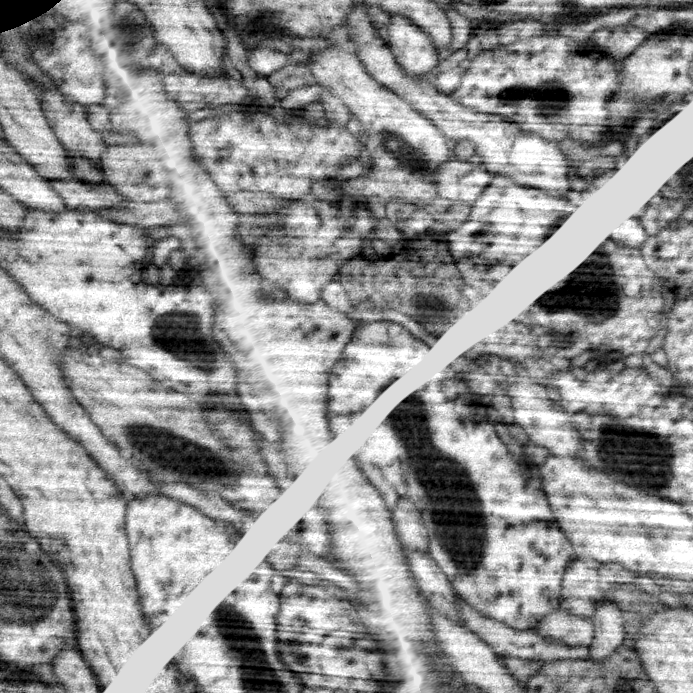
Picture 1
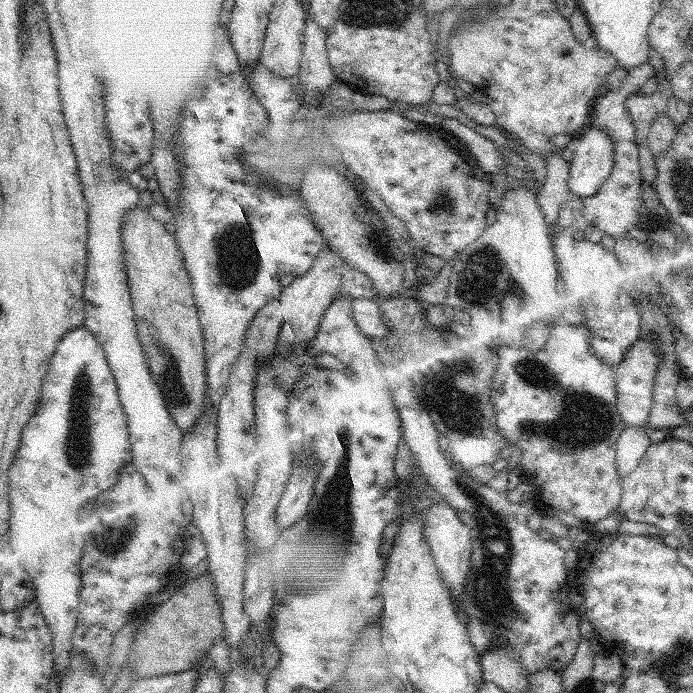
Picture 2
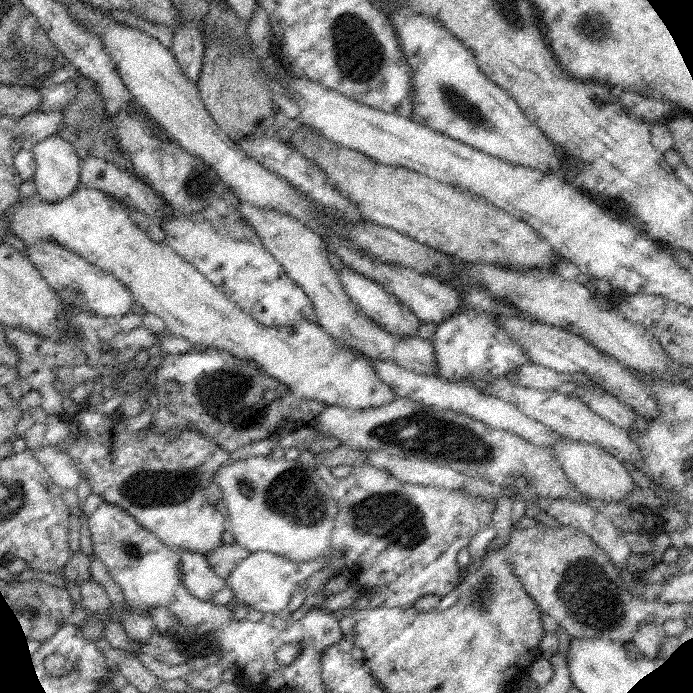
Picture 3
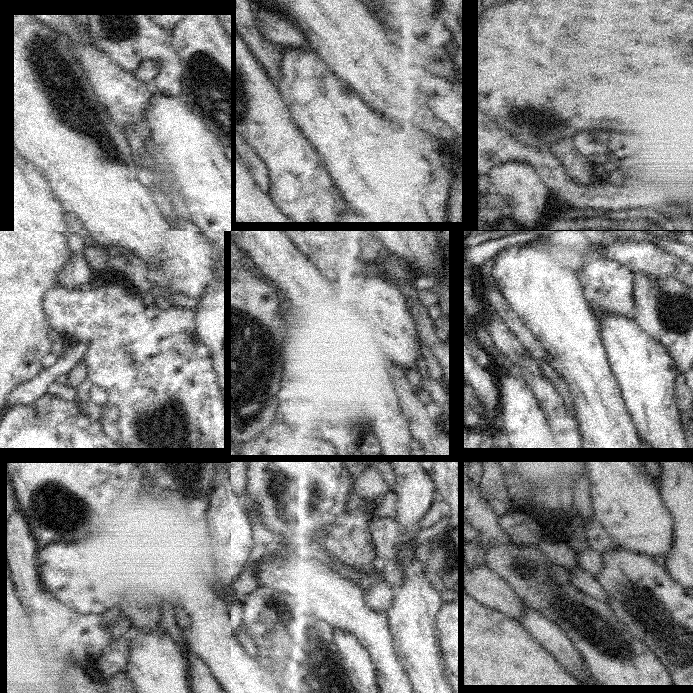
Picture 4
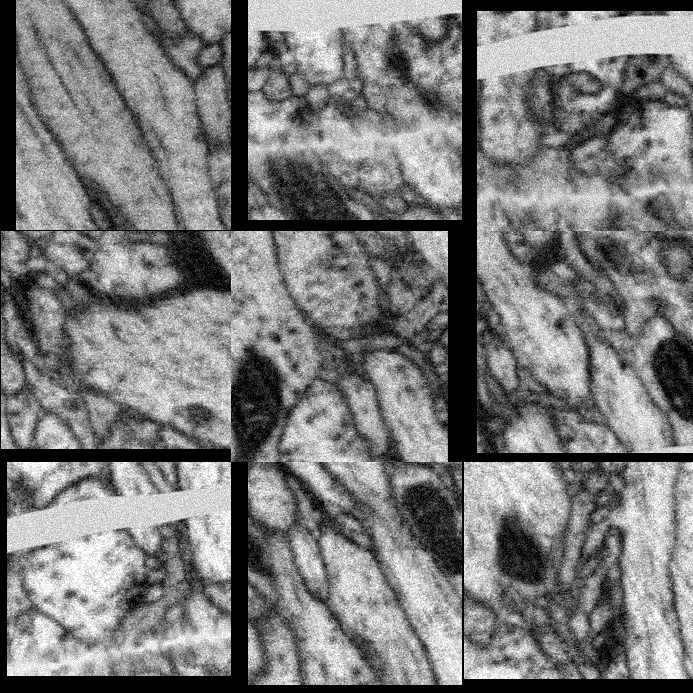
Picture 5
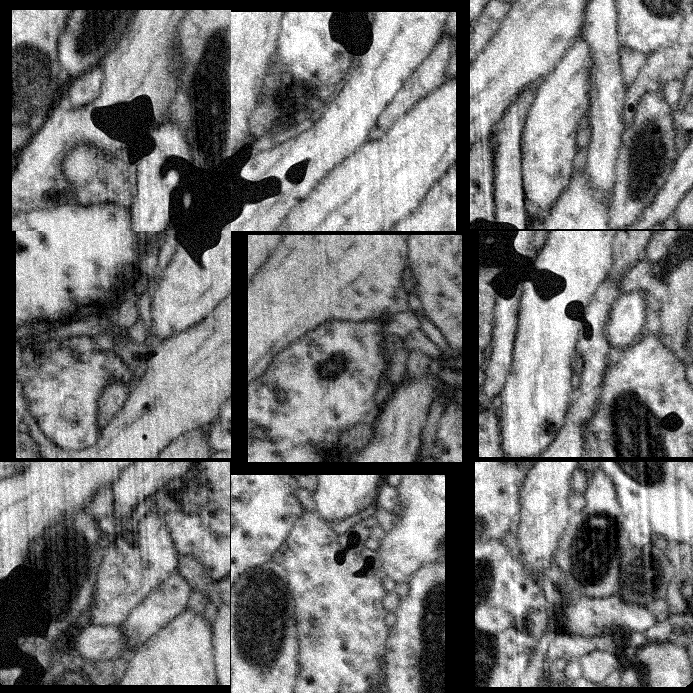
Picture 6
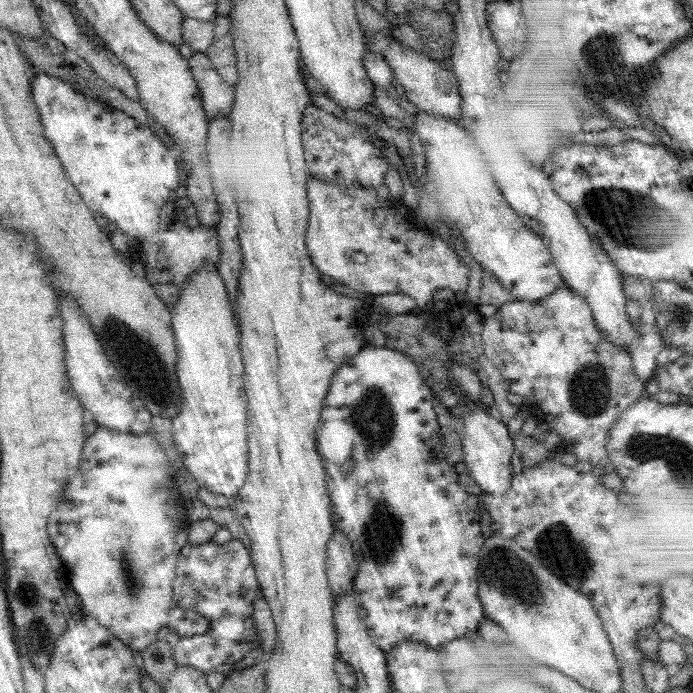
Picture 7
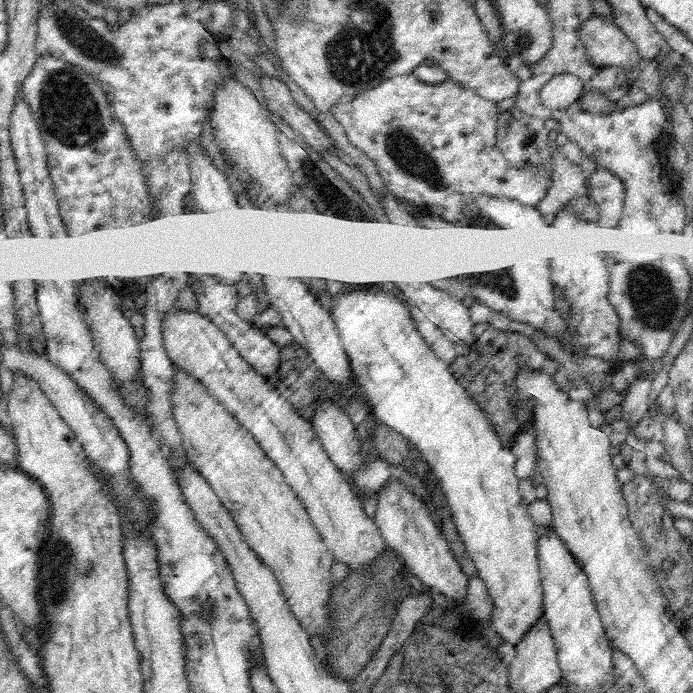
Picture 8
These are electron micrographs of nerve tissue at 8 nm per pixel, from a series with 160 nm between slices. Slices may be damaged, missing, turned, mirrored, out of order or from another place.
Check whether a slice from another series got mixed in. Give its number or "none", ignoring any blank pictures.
none

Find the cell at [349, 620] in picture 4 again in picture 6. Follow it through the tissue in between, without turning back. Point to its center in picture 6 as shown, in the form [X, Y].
[135, 563]

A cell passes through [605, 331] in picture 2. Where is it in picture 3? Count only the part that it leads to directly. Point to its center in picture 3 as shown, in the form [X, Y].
[202, 582]

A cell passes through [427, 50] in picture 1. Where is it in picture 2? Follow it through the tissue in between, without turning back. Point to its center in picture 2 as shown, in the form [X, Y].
[595, 155]

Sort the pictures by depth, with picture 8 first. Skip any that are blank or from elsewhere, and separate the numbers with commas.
8, 3, 2, 1, 7, 6, 5, 4

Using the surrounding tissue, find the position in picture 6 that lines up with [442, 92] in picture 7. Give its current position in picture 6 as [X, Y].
[602, 215]

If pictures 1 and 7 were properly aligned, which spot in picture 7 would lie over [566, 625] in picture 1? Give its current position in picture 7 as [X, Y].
[439, 675]

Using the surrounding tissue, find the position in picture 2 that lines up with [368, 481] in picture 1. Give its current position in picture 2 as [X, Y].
[279, 462]

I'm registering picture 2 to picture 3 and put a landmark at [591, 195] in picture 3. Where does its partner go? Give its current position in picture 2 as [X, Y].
[75, 254]

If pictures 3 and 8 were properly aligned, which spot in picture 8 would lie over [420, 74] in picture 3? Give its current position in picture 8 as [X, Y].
[166, 563]

